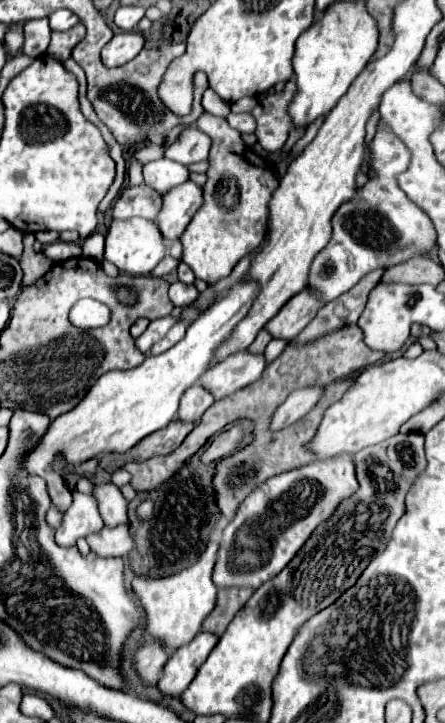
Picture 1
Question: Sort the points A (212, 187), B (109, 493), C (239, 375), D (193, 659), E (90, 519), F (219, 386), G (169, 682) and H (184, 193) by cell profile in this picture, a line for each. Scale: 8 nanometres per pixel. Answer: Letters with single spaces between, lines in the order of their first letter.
A
B
C F
D G
E
H

